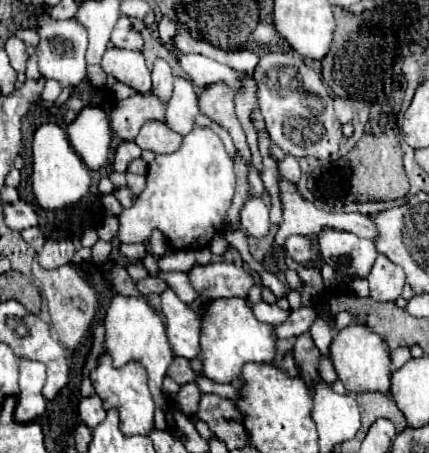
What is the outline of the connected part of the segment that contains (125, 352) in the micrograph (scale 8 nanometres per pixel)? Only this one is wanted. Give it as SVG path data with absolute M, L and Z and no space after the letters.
M115 295L111 305L109 305L109 309L107 309L107 315L105 315L105 329L107 329L107 333L105 333L107 351L109 351L109 355L113 359L113 365L121 367L121 365L125 365L129 361L139 361L147 369L149 389L151 389L151 395L153 395L157 407L163 409L163 413L167 417L167 423L175 427L175 419L169 413L171 401L161 391L161 383L163 383L165 371L167 371L167 367L173 361L173 351L169 347L169 341L167 341L161 317L143 299Z

